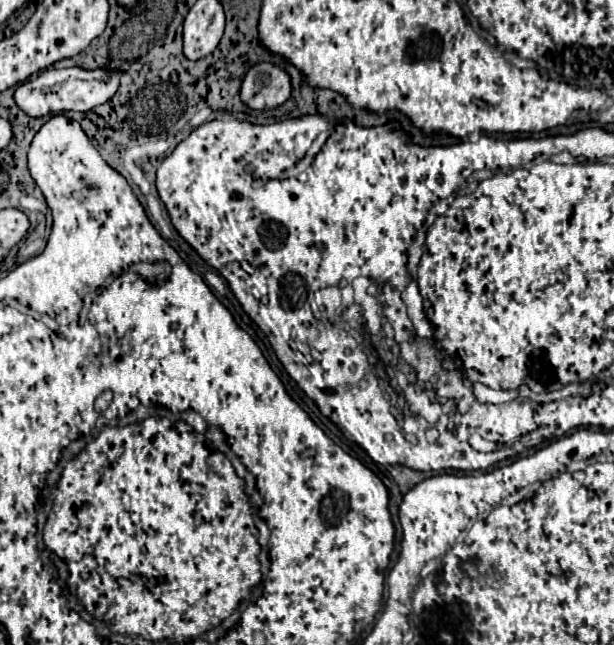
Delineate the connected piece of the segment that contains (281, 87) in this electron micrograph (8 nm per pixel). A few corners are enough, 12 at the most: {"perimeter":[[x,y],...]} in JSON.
{"perimeter":[[270,63],[254,65],[240,89],[254,111],[290,97],[290,77]]}

